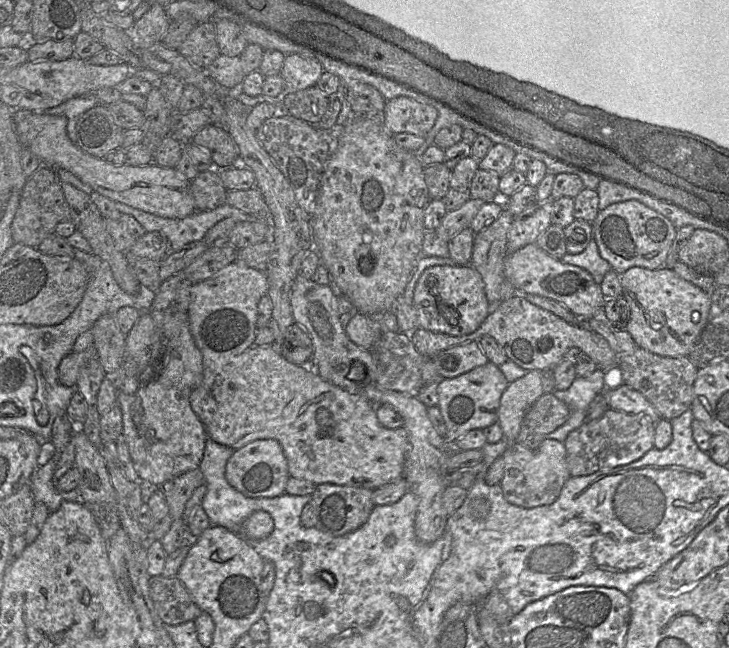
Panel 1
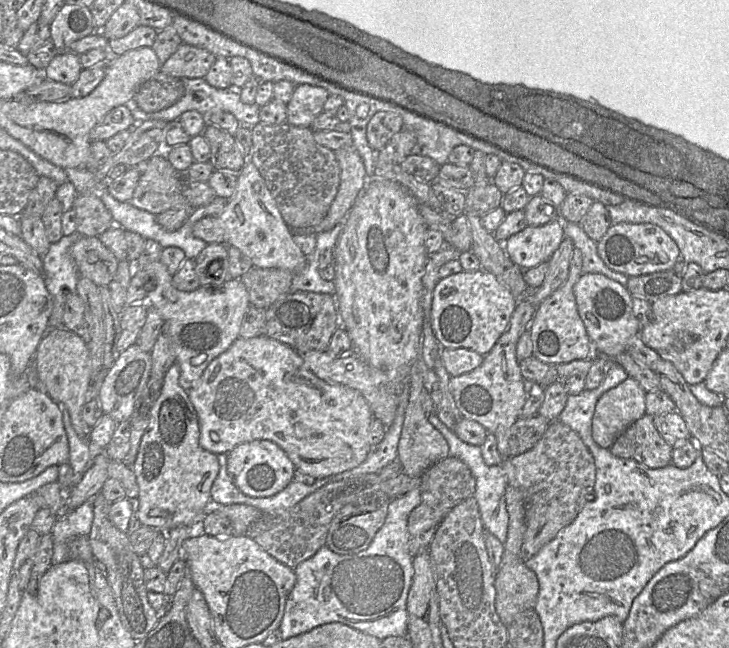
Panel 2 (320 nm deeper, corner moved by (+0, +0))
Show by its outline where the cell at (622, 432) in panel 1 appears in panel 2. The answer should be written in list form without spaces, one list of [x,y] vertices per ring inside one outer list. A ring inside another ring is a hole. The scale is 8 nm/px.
[[[648,414],[633,422],[609,448],[623,459],[635,460],[648,468],[662,468],[672,463],[673,446],[657,431]]]

